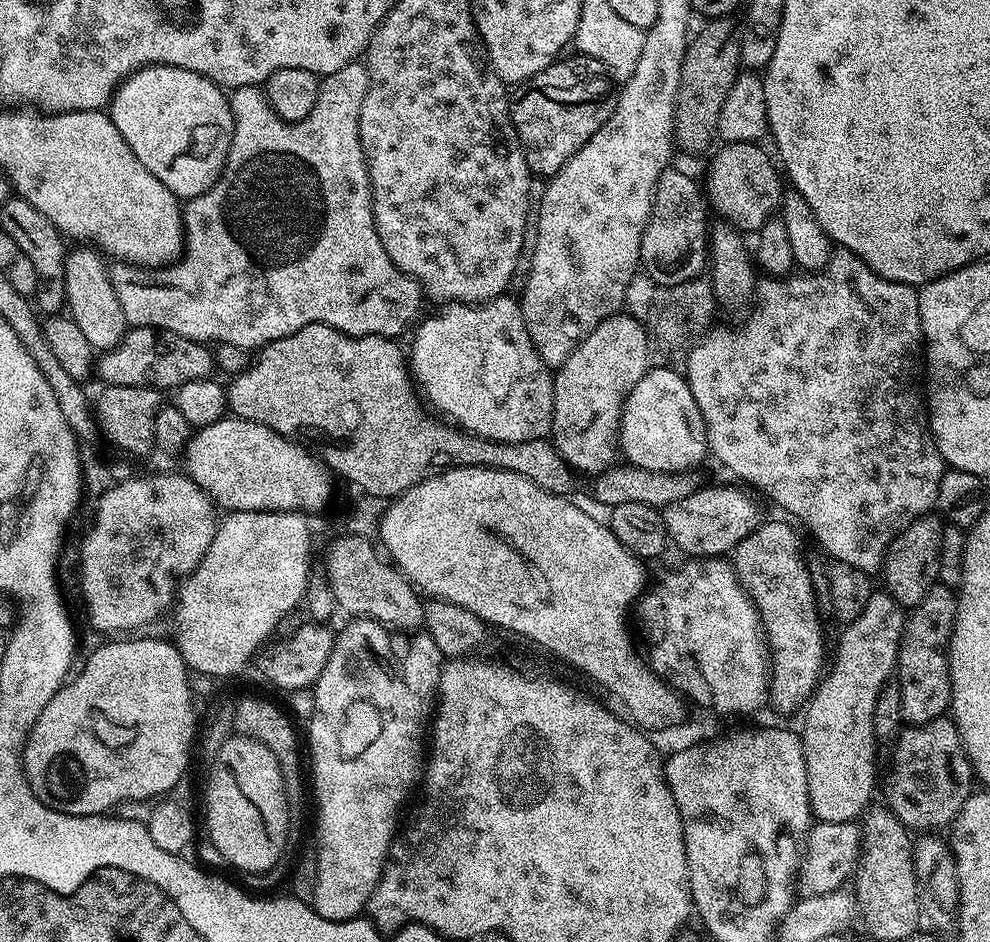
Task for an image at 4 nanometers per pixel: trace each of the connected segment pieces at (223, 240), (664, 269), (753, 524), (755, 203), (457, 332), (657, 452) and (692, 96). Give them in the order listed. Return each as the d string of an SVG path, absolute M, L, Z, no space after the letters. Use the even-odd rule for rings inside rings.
M363 63L348 64L342 70L323 77L320 82L318 102L306 118L291 122L278 118L268 105L268 99L257 85L231 89L228 105L232 108L232 141L224 169L220 177L202 195L183 205L184 214L184 250L175 262L167 266L141 266L116 262L108 269L108 277L118 294L125 321L134 328L158 328L174 334L182 334L191 340L207 342L209 345L233 344L245 350L259 350L278 338L286 338L307 324L325 324L347 336L387 336L400 338L404 331L413 327L414 321L421 315L420 284L413 276L408 276L390 262L390 254L378 238L372 213L372 187L368 177L366 158L360 141L360 111L368 89L368 69Z
M669 166L656 183L650 218L642 234L640 263L643 271L648 271L653 285L662 288L678 286L682 282L690 282L705 271L710 231L707 215L709 213L706 211L701 185L695 184L686 173L679 172L676 166Z
M712 484L709 488L708 485L701 486L694 494L678 498L678 502L670 502L670 506L662 509L669 541L677 544L685 552L685 557L723 557L761 524L760 504L755 500L757 497L747 487L732 484Z
M759 143L729 144L720 146L716 153L711 153L712 161L708 164L708 181L703 181L711 211L717 212L721 221L740 229L741 233L759 233L760 228L779 209L782 176L774 163L773 157L760 149Z
M508 294L497 296L484 304L443 305L436 310L440 312L433 316L425 315L415 325L416 337L412 340L412 352L410 348L412 379L427 407L470 435L499 444L545 439L552 430L554 406L553 373L530 342L519 299L512 297L511 300L510 297Z
M653 368L630 390L620 411L619 451L627 463L654 472L687 472L709 455L708 435L687 379L675 368Z
M718 16L707 21L700 33L693 35L684 52L680 85L676 95L672 139L684 152L709 151L708 143L717 135L719 114L738 73L740 62L740 28L732 16Z

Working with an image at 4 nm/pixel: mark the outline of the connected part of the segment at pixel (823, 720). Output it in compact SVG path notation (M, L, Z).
M887 590L873 591L866 610L843 625L836 657L831 657L826 675L803 709L808 797L817 821L853 822L873 803L878 753L874 706L885 684L893 679L905 619L905 609Z

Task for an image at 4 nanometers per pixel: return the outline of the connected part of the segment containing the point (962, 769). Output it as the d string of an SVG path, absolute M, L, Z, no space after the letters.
M942 715L937 720L931 720L922 726L905 727L897 739L891 756L892 773L889 774L888 785L884 788L884 794L888 798L886 807L913 833L932 834L937 830L947 829L955 821L966 798L974 791L972 763L964 753L956 723L947 715Z

